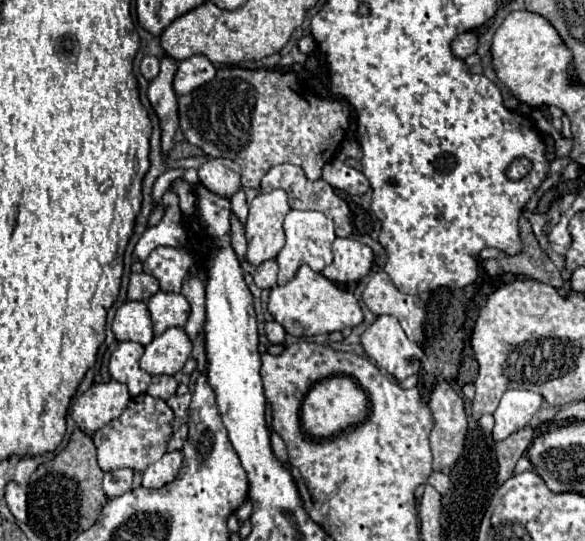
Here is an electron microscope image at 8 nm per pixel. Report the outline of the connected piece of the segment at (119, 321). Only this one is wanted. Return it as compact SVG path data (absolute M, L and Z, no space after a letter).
M141 300L121 304L113 320L113 332L119 342L133 340L147 346L153 340L153 322L147 304Z

